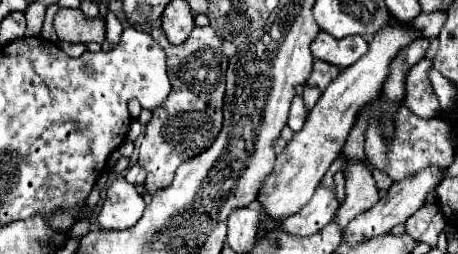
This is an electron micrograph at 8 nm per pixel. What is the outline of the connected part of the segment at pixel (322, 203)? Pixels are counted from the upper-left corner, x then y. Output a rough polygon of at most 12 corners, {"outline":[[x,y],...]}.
{"outline":[[319,184],[301,212],[279,226],[311,236],[331,222],[339,202]]}

